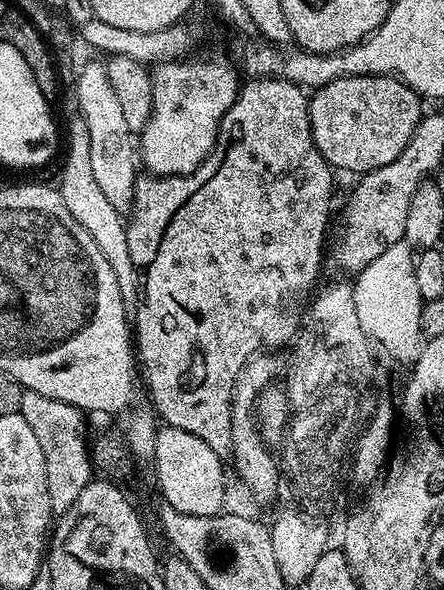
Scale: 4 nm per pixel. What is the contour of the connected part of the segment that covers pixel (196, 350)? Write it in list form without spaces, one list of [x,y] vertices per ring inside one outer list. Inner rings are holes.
[[[253,76],[249,83],[237,91],[235,104],[223,116],[217,130],[217,143],[206,156],[203,164],[190,174],[172,176],[141,176],[133,188],[133,204],[127,214],[127,249],[131,251],[131,264],[136,268],[143,283],[143,300],[138,301],[135,315],[135,354],[139,366],[145,369],[145,382],[149,385],[149,398],[156,417],[166,426],[183,428],[191,436],[199,436],[203,444],[215,448],[217,455],[225,460],[233,453],[231,420],[233,409],[233,386],[244,366],[250,365],[252,354],[260,352],[264,346],[281,346],[292,343],[299,333],[303,321],[305,293],[314,289],[313,281],[321,270],[321,253],[327,250],[329,230],[329,209],[333,206],[333,177],[335,171],[329,161],[321,155],[313,143],[313,133],[309,123],[309,98],[302,87],[280,76]],[[203,186],[201,200],[185,202]]]

